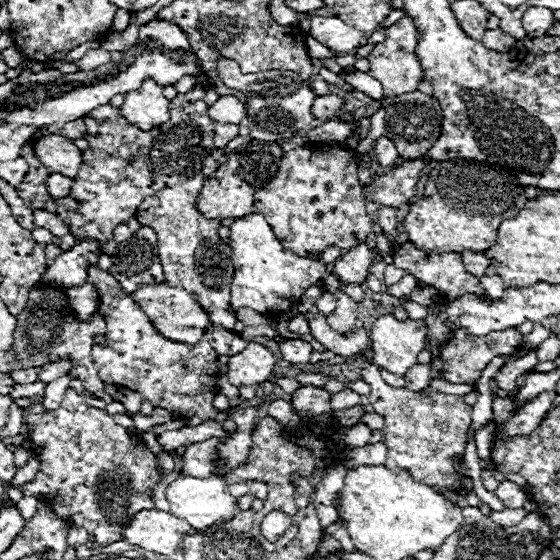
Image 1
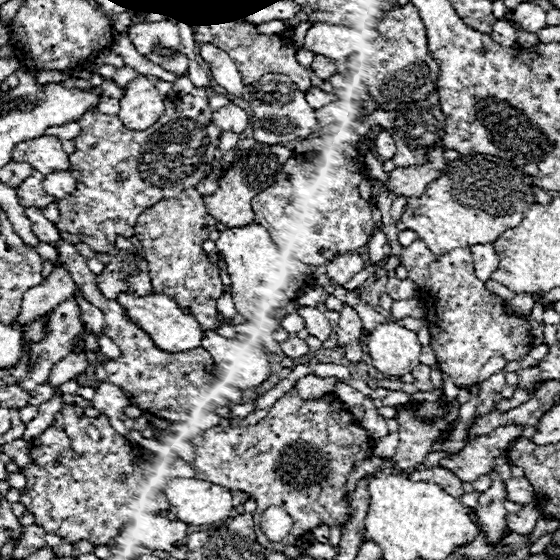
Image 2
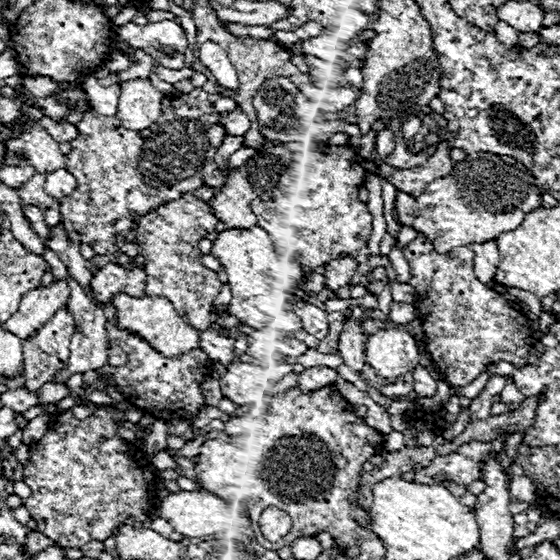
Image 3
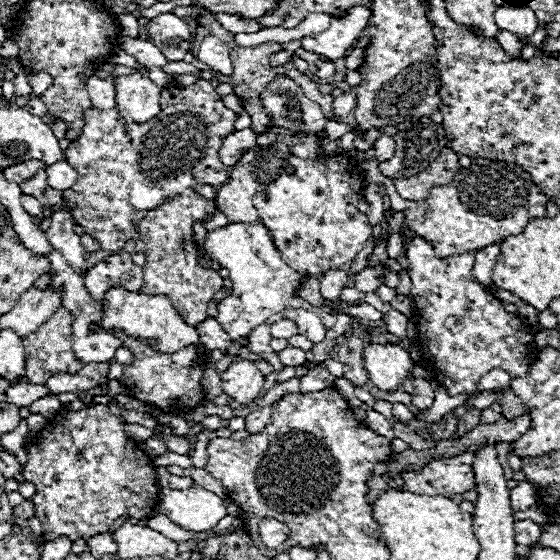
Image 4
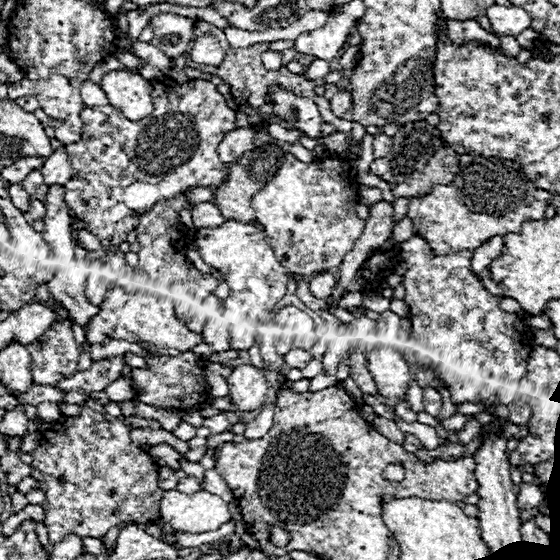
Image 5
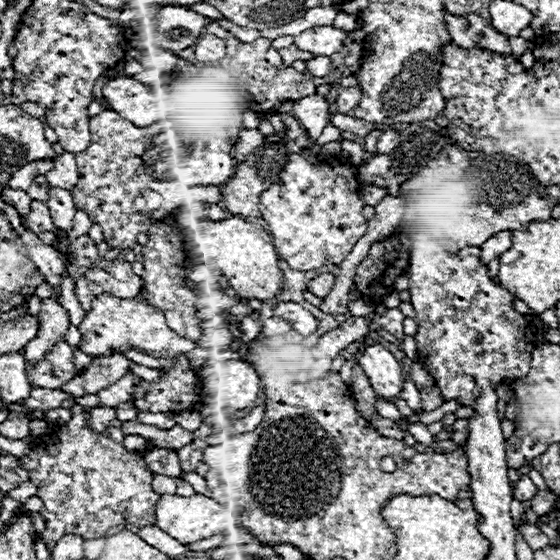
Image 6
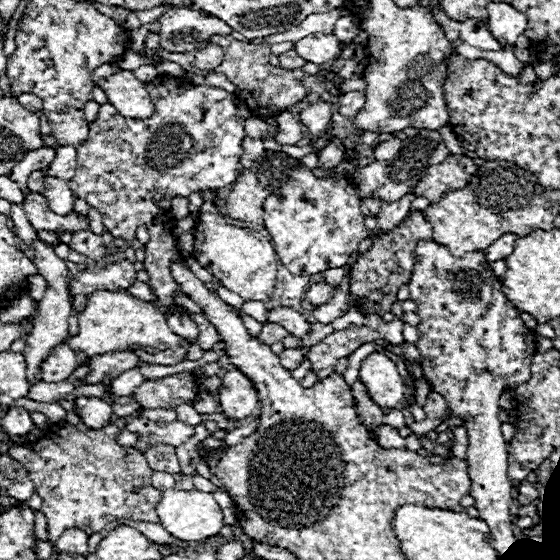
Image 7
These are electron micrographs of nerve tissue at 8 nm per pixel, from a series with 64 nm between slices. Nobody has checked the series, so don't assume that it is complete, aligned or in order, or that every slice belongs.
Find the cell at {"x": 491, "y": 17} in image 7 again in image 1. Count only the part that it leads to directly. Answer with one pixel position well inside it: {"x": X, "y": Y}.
{"x": 537, "y": 21}

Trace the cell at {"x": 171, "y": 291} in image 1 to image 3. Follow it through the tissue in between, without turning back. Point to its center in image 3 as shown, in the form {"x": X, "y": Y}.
{"x": 153, "y": 319}

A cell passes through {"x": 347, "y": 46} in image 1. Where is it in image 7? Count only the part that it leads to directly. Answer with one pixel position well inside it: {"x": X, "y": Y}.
{"x": 319, "y": 49}

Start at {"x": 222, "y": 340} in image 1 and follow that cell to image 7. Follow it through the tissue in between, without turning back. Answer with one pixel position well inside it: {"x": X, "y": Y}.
{"x": 209, "y": 336}

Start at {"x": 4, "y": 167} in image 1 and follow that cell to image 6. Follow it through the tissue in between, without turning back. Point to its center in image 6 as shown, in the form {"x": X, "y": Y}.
{"x": 24, "y": 180}

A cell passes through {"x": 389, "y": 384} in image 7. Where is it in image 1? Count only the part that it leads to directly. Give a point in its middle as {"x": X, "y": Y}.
{"x": 395, "y": 345}

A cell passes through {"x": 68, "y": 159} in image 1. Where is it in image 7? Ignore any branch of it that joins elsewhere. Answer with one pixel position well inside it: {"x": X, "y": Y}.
{"x": 1, "y": 131}

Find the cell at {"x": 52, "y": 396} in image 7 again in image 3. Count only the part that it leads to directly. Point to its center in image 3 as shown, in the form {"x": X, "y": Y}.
{"x": 20, "y": 400}

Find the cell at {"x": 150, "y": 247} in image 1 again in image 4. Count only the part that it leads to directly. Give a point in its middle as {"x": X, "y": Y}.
{"x": 118, "y": 271}

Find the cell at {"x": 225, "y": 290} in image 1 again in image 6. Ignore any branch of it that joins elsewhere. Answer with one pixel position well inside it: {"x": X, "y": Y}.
{"x": 165, "y": 259}

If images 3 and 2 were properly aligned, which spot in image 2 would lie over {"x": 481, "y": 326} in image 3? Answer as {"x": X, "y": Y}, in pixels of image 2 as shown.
{"x": 481, "y": 327}

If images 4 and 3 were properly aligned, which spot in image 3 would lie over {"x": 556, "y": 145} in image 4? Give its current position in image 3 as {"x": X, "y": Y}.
{"x": 558, "y": 139}

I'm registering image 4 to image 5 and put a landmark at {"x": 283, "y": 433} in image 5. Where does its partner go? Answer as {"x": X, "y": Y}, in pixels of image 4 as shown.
{"x": 278, "y": 431}

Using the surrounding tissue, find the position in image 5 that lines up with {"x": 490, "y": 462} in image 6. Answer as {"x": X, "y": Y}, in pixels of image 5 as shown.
{"x": 496, "y": 470}

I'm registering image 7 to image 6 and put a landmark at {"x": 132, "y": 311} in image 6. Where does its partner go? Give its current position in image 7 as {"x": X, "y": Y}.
{"x": 131, "y": 305}

